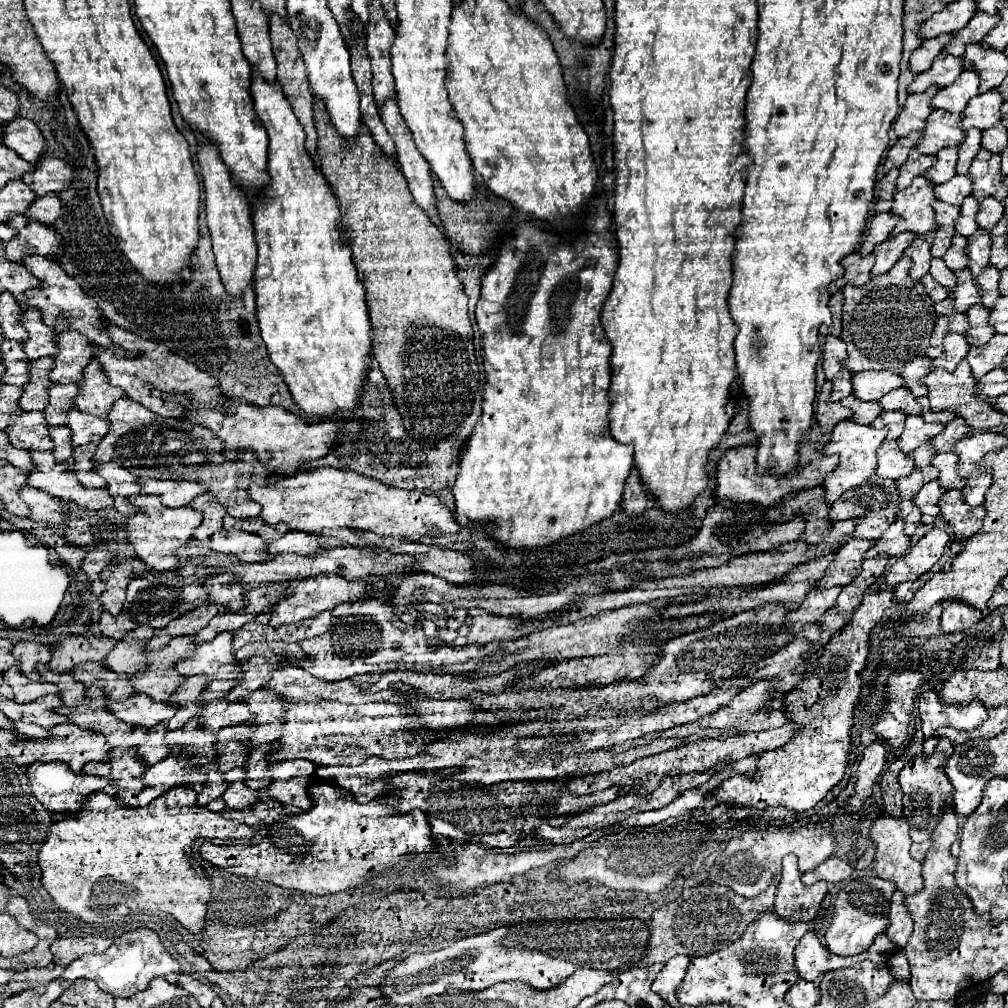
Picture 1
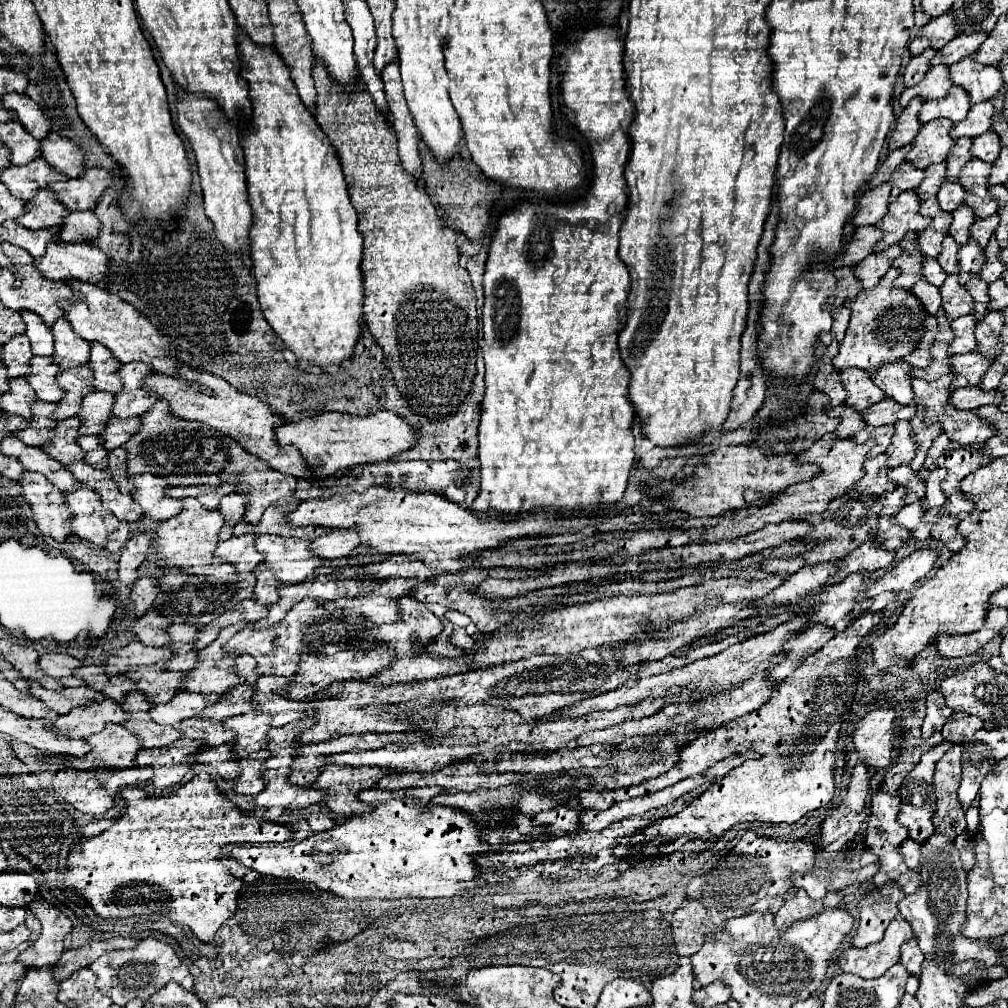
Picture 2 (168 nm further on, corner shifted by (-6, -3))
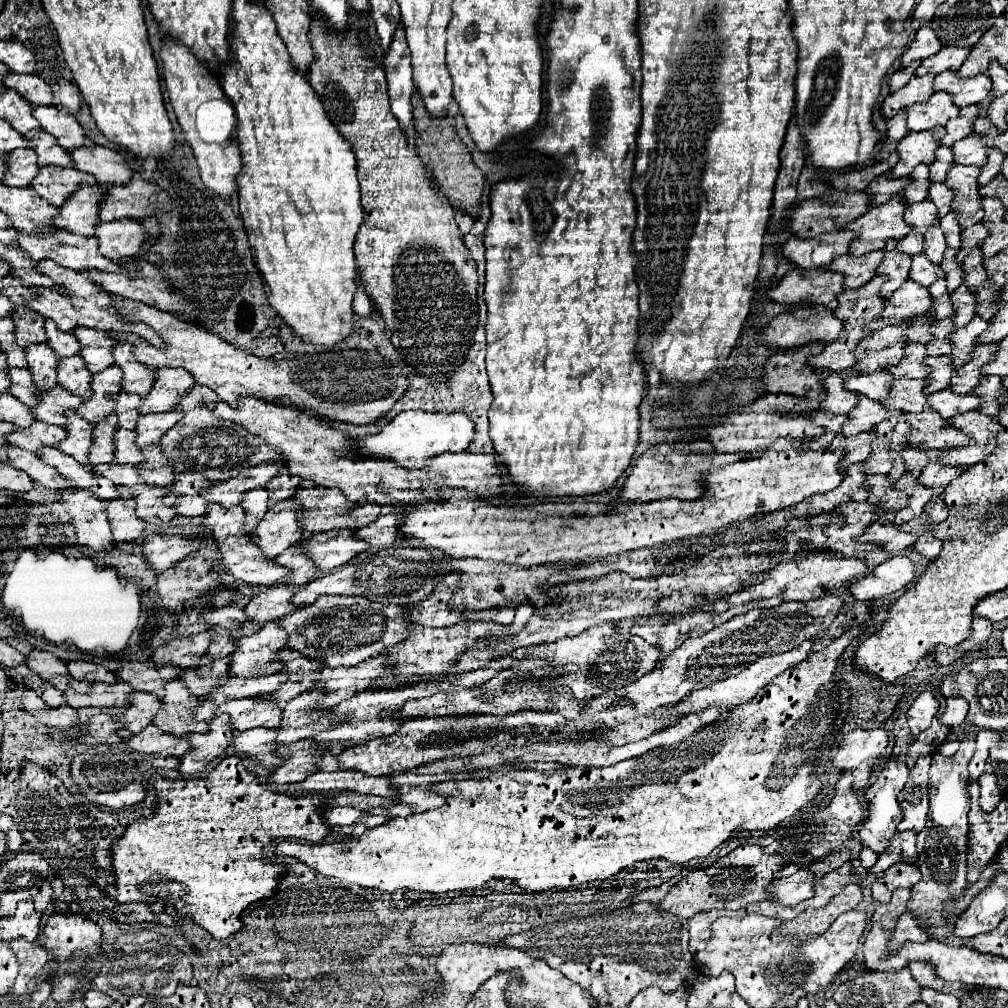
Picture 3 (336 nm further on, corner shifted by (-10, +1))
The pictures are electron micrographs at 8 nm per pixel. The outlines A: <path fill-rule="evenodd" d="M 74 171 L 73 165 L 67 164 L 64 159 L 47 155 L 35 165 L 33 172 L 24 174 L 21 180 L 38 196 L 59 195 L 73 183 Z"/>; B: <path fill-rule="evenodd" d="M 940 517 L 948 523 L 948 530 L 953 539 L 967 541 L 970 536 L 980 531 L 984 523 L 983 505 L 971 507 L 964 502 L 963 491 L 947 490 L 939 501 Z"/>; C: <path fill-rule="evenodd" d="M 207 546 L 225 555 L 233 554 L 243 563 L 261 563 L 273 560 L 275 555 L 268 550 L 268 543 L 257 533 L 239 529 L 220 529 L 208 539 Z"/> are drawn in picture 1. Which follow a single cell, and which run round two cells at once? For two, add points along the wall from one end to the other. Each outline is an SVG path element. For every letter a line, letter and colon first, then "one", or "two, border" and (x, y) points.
A: one
B: one
C: one

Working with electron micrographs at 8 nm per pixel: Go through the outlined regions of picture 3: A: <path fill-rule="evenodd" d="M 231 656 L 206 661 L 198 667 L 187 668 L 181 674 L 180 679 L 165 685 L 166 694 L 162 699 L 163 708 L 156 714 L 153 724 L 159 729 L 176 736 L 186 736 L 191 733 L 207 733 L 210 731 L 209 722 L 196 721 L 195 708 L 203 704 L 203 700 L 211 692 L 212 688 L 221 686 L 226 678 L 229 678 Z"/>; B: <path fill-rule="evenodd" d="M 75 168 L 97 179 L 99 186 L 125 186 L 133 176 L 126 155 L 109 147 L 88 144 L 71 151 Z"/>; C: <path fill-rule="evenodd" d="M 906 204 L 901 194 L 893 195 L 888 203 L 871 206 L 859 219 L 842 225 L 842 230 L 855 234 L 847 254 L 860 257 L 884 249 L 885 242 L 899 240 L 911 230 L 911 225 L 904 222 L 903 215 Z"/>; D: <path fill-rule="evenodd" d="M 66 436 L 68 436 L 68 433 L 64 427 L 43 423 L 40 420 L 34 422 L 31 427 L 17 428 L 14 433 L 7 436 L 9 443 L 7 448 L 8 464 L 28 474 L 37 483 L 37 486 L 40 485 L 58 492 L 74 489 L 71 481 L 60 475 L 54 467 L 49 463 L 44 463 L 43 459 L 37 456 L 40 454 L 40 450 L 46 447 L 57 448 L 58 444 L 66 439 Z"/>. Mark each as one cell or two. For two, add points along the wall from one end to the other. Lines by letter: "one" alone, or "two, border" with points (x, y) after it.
A: two, border (180, 678), (194, 694), (205, 697)
B: one
C: one
D: two, border (9, 446), (15, 445), (20, 448), (26, 448), (36, 455)

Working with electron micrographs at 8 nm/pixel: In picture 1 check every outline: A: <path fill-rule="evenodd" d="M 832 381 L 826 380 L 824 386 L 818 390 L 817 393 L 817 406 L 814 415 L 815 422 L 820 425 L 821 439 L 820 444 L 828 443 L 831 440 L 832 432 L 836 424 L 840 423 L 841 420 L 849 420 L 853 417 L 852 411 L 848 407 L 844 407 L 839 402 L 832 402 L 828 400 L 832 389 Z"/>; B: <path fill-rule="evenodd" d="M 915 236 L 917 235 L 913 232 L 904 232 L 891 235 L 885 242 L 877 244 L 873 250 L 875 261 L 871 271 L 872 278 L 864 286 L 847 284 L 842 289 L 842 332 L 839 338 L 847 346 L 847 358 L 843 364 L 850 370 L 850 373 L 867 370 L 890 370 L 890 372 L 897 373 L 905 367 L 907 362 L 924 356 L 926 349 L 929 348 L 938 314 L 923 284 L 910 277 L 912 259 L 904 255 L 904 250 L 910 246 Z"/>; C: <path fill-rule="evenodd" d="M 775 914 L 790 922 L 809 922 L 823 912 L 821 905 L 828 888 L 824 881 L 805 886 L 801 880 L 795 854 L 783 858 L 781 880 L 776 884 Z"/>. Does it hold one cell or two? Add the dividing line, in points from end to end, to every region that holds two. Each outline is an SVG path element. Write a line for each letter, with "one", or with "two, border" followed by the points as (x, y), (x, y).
A: one
B: two, border (903, 255), (886, 271), (872, 277)
C: one

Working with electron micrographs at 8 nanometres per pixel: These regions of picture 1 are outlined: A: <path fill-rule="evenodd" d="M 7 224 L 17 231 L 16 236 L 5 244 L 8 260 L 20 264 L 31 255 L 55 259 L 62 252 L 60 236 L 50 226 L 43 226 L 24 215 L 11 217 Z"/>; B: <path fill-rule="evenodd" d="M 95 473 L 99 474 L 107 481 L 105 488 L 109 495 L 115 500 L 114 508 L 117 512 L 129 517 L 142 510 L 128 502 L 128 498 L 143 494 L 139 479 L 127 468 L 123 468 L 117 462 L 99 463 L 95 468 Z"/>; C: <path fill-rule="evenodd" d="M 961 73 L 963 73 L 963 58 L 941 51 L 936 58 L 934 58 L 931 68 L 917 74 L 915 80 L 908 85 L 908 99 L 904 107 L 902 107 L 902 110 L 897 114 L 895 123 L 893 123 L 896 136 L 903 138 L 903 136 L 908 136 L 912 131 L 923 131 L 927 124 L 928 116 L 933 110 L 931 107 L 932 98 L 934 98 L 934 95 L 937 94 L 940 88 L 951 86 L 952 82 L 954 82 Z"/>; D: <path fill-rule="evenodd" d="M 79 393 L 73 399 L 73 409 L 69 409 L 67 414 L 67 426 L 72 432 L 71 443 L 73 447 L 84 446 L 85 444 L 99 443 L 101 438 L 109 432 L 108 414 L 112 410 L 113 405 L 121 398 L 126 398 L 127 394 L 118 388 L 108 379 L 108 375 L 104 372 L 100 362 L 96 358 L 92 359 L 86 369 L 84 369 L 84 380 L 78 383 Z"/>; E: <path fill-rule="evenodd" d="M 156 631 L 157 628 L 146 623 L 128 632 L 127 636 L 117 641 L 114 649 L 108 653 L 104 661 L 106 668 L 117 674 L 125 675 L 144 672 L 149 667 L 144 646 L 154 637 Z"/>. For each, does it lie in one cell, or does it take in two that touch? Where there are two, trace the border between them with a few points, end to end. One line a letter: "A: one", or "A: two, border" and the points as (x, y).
A: one
B: one
C: two, border (939, 88), (933, 84), (923, 91), (909, 93)
D: two, border (75, 407), (85, 413), (107, 417)
E: one

